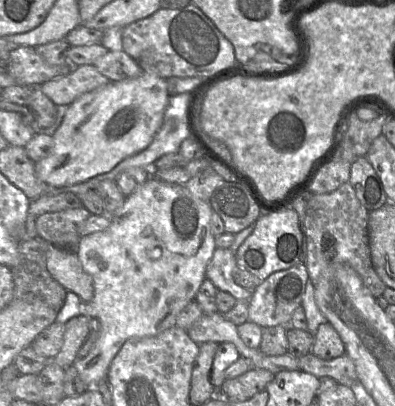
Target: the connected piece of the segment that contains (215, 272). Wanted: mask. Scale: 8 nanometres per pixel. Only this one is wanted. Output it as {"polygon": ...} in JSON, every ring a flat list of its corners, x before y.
{"polygon":[[216,247,206,267,205,276,218,290,230,293,237,301,249,301,253,291,241,287,234,281,236,266,235,254,230,248]]}

